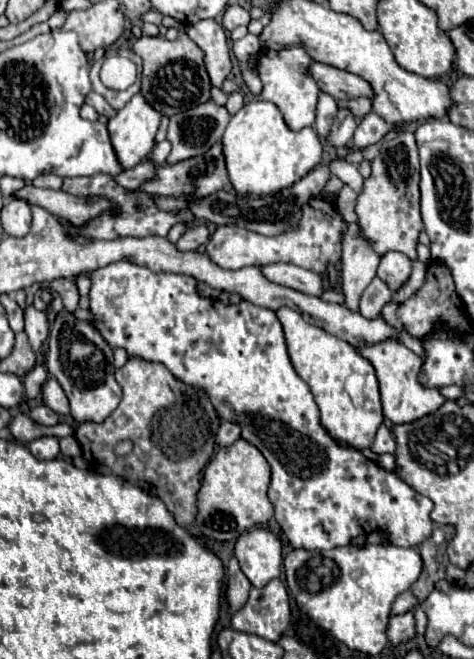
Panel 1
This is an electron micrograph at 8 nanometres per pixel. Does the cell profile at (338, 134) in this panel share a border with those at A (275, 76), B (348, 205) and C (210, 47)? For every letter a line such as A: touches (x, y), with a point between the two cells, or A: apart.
A: apart
B: apart
C: apart

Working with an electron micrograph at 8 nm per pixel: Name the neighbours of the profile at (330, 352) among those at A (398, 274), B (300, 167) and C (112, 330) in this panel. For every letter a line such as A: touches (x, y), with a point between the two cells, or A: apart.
A: apart
B: apart
C: touches (310, 389)

